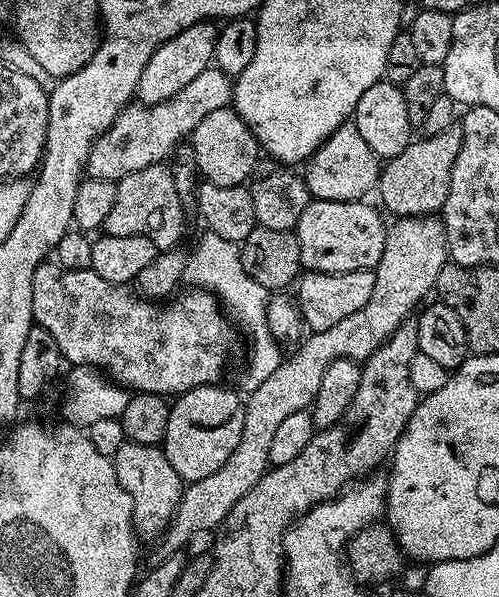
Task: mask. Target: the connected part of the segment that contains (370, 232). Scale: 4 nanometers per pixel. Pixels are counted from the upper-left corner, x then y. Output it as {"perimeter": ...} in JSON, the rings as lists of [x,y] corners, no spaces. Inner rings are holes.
{"perimeter":[[[312,199],[293,229],[301,246],[301,262],[309,272],[352,272],[373,270],[385,250],[388,225],[379,217],[380,209],[363,200],[333,202]]]}

